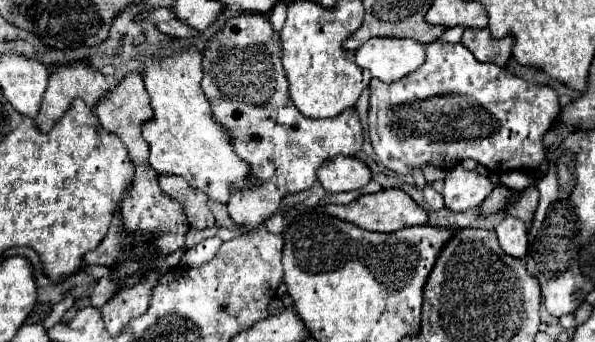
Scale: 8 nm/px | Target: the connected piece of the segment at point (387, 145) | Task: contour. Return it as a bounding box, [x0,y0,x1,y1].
[369,42,561,174]

